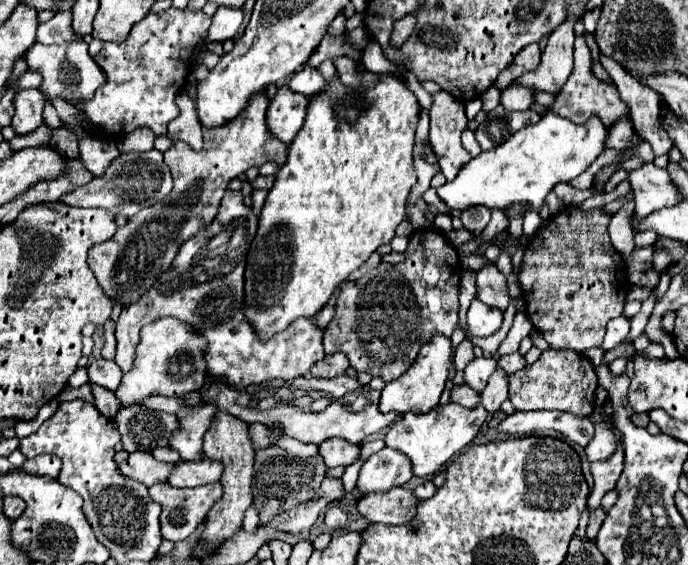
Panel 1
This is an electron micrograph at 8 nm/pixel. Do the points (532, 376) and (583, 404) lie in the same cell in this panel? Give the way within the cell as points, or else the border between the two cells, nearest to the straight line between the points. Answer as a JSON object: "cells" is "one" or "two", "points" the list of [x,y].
{"cells":"one","points":[[543,377],[541,389],[565,403],[574,398]]}

